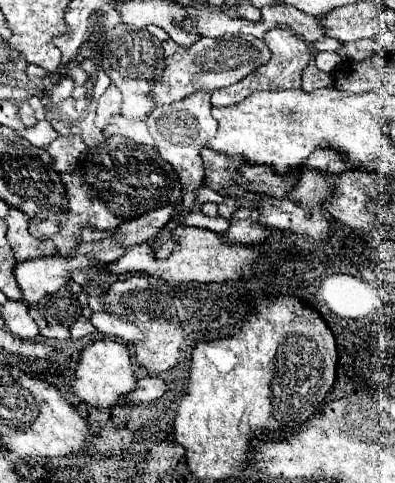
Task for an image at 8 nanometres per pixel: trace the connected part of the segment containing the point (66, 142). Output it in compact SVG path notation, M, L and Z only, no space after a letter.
M78 135L58 137L46 147L46 151L52 155L56 171L72 173L78 167L78 159L80 159L82 151L86 151L86 143Z

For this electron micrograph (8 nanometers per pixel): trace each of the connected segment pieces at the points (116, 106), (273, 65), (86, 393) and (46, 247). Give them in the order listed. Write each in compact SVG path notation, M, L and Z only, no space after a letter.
M115 86L106 89L106 95L102 95L98 99L98 111L96 111L95 125L100 127L102 131L106 129L108 121L112 121L112 117L120 115L122 109L122 95Z
M276 27L264 33L264 39L272 51L272 59L270 63L262 65L258 71L250 73L246 79L226 87L226 89L218 89L212 91L212 105L214 107L230 107L236 105L240 101L244 101L248 95L252 95L254 91L260 89L268 89L268 91L280 91L280 89L300 89L300 79L302 79L302 71L308 67L312 55L310 55L310 47L306 45L306 41L298 35L294 35L292 29L288 27Z
M96 341L94 345L86 347L80 353L78 365L76 365L76 381L74 381L74 391L76 395L90 407L94 409L110 409L120 403L126 403L126 395L134 391L136 387L136 377L132 375L132 365L130 365L130 353L126 345L118 341Z
M10 207L10 213L6 215L4 221L8 225L6 239L8 239L8 243L14 249L16 263L32 261L32 259L38 259L42 255L50 257L50 255L56 255L58 253L52 241L36 241L30 235L30 231L28 231L28 217L22 211Z

